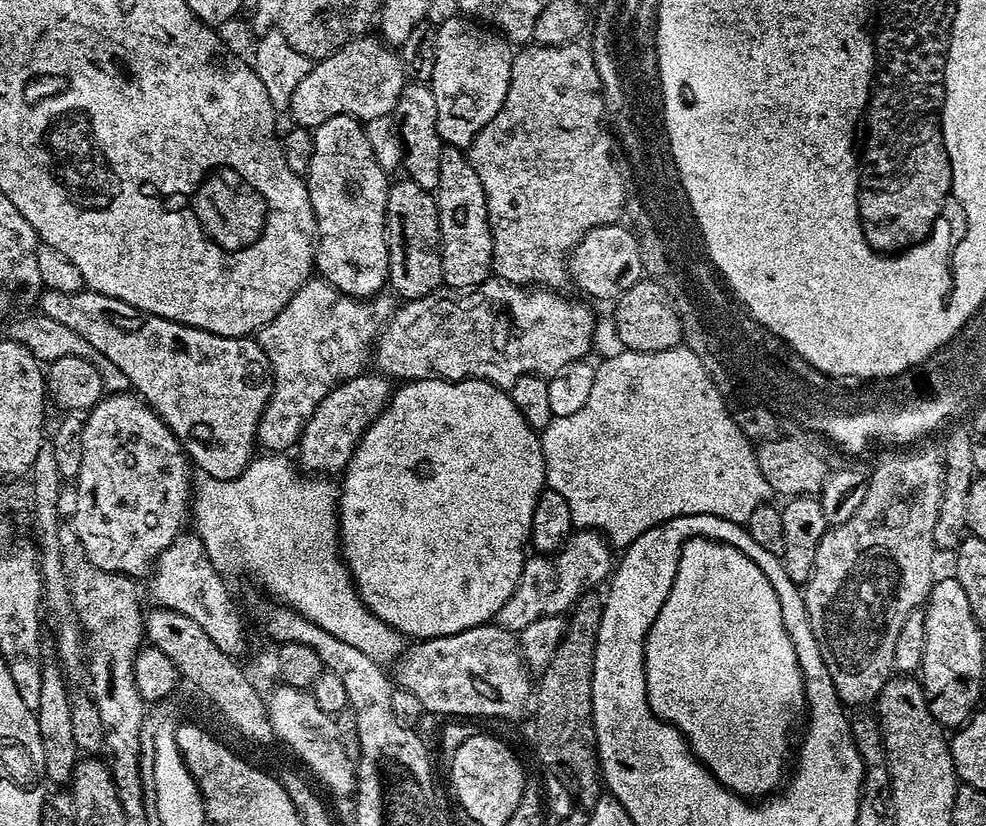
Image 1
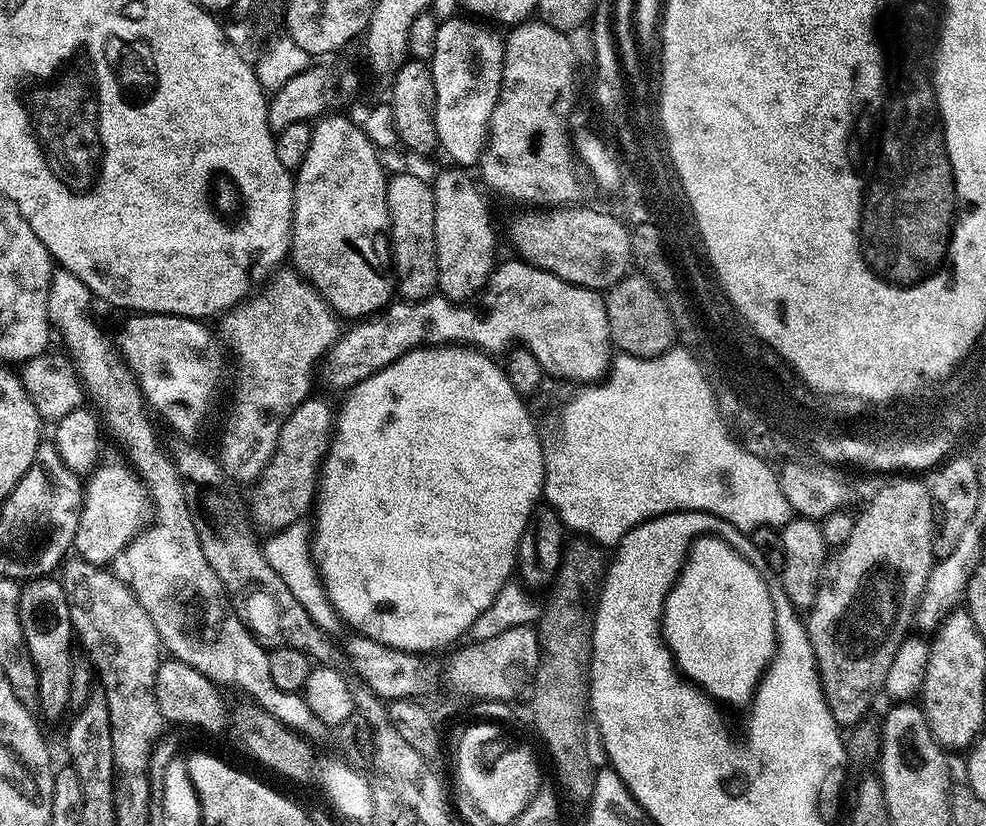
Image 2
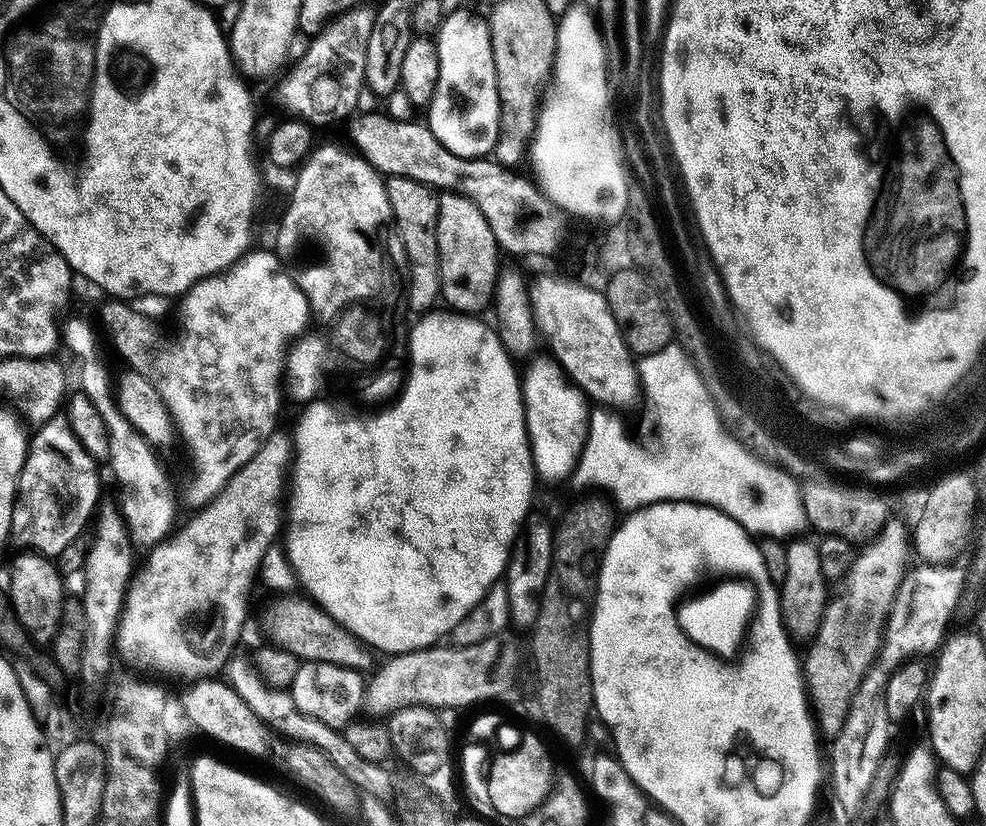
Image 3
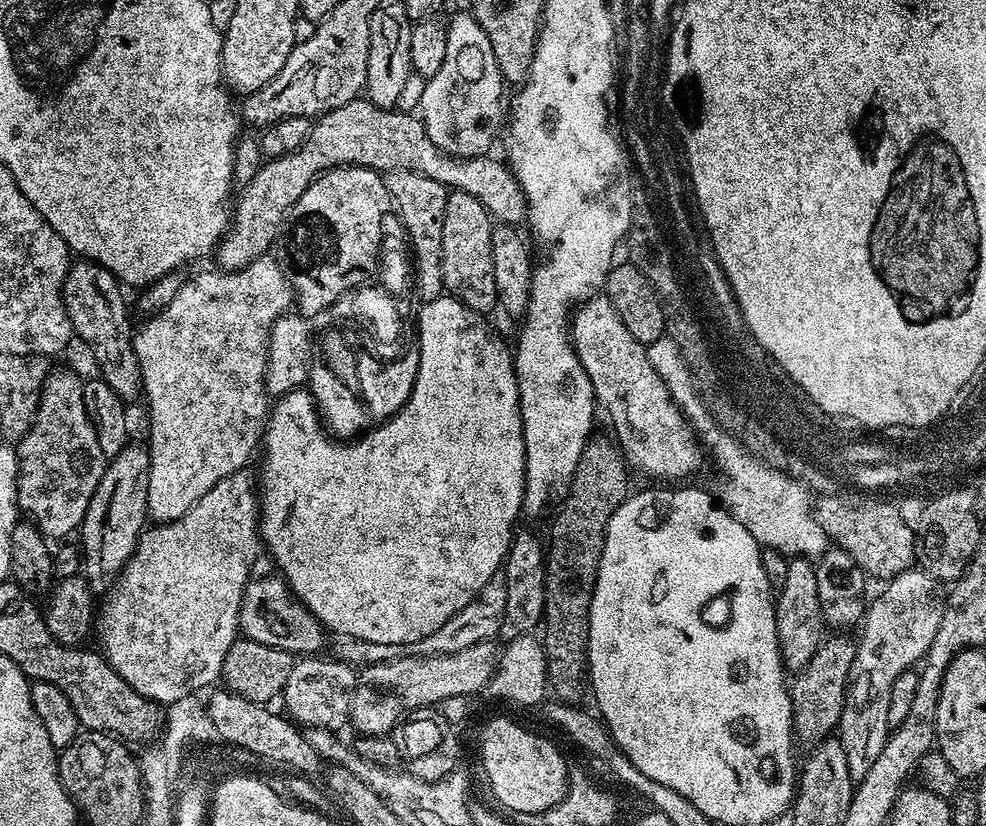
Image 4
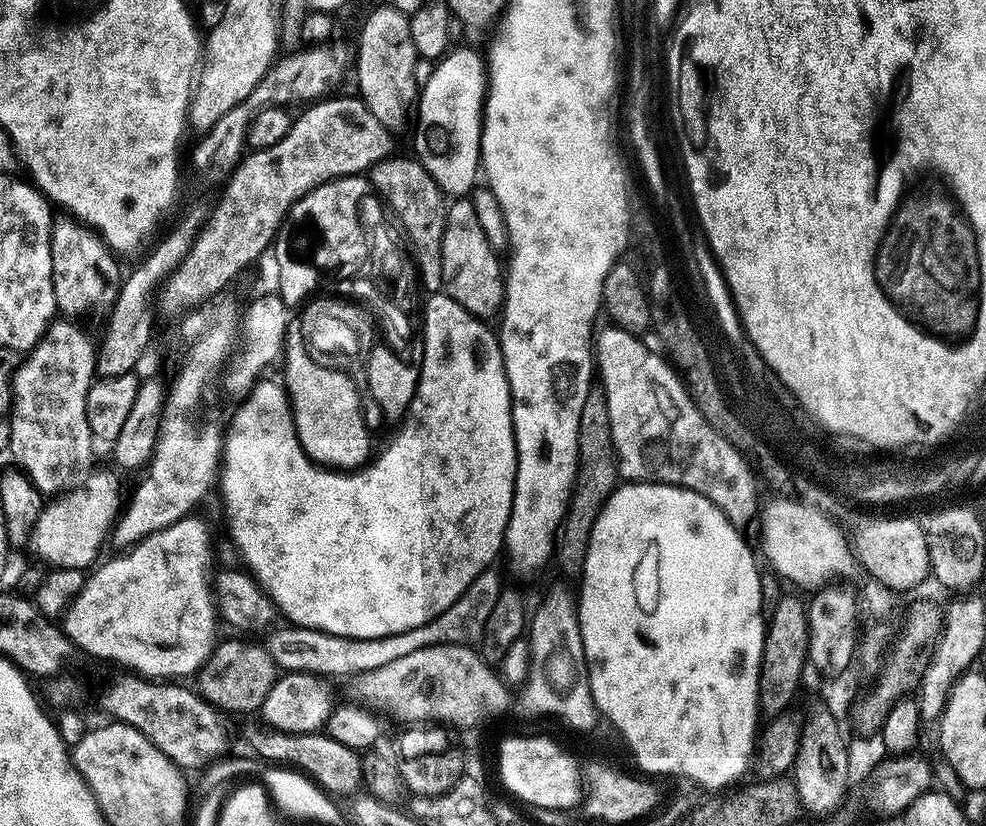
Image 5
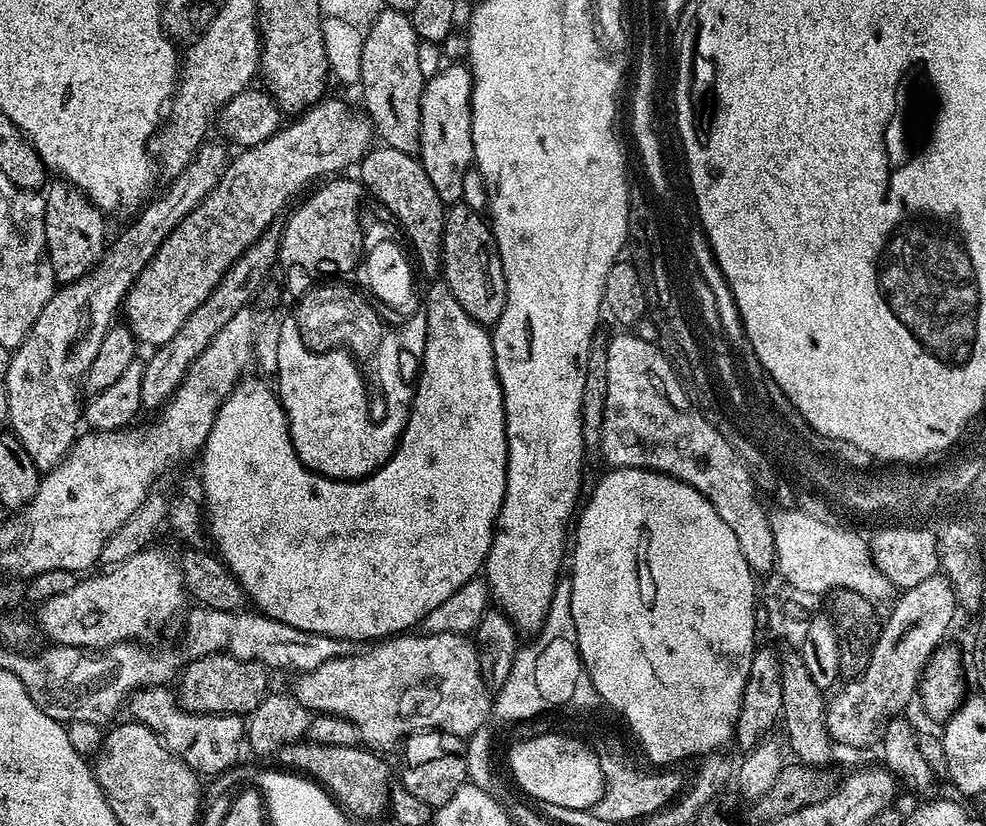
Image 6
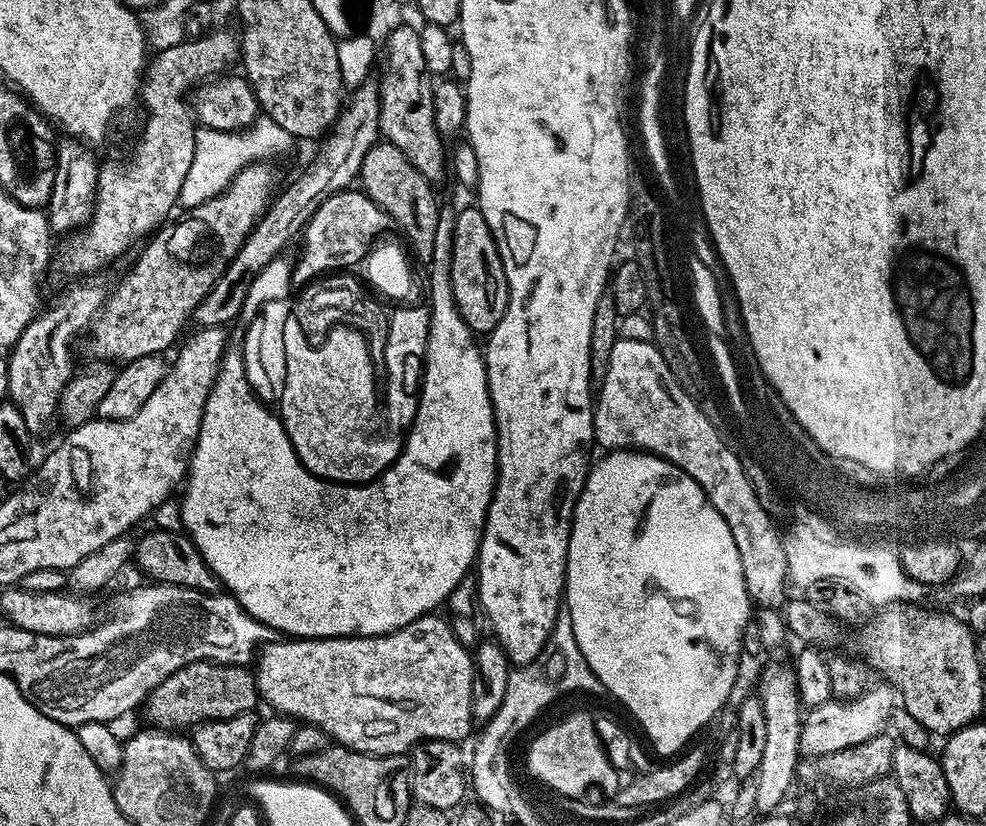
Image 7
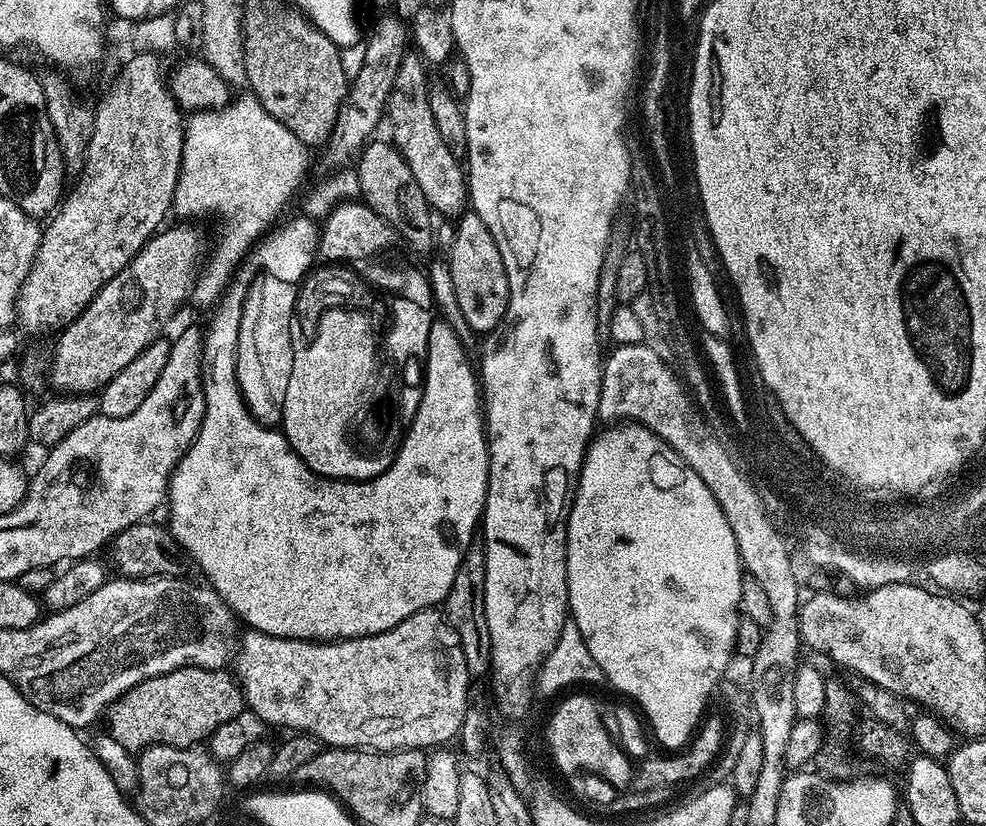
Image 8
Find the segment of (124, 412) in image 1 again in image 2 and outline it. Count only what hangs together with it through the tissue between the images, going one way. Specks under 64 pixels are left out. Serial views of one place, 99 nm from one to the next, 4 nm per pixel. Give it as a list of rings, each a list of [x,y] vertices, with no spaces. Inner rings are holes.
[[[105,460],[97,463],[87,477],[83,497],[88,499],[88,512],[80,514],[84,518],[84,532],[79,532],[80,544],[75,547],[84,548],[84,552],[88,552],[88,561],[97,566],[103,565],[105,563],[103,560],[108,560],[111,556],[119,557],[145,527],[144,519],[150,516],[149,493],[140,476],[127,463],[119,464],[116,460],[108,460],[105,464],[104,462]]]

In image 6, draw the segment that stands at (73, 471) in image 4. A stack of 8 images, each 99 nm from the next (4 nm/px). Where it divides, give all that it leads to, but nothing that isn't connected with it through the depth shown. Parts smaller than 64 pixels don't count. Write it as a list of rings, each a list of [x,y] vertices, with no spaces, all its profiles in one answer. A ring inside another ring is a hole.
[[[169,183],[161,196],[157,200],[149,199],[139,213],[141,216],[113,244],[111,241],[107,245],[99,264],[91,272],[72,284],[57,287],[50,302],[46,302],[42,314],[38,314],[34,326],[28,331],[27,338],[11,353],[6,374],[7,423],[11,425],[11,432],[20,439],[22,446],[26,446],[26,454],[30,454],[41,473],[59,466],[64,460],[64,455],[72,449],[78,439],[76,423],[79,425],[82,420],[80,396],[82,397],[84,375],[86,370],[90,370],[90,362],[94,362],[94,354],[98,354],[98,346],[102,346],[102,338],[108,333],[109,328],[113,327],[115,320],[112,319],[121,311],[124,297],[132,289],[132,283],[152,260],[165,238],[199,205],[198,202],[192,202],[186,192],[174,196],[174,186]]]

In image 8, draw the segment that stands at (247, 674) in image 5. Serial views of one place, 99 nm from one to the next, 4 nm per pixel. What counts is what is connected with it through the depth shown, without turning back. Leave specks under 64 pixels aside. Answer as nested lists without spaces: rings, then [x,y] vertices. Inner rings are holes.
[[[176,668],[161,676],[143,680],[119,696],[106,709],[107,735],[122,742],[126,750],[139,754],[155,744],[170,744],[174,748],[203,745],[230,718],[245,711],[244,693],[231,671],[224,668]]]

